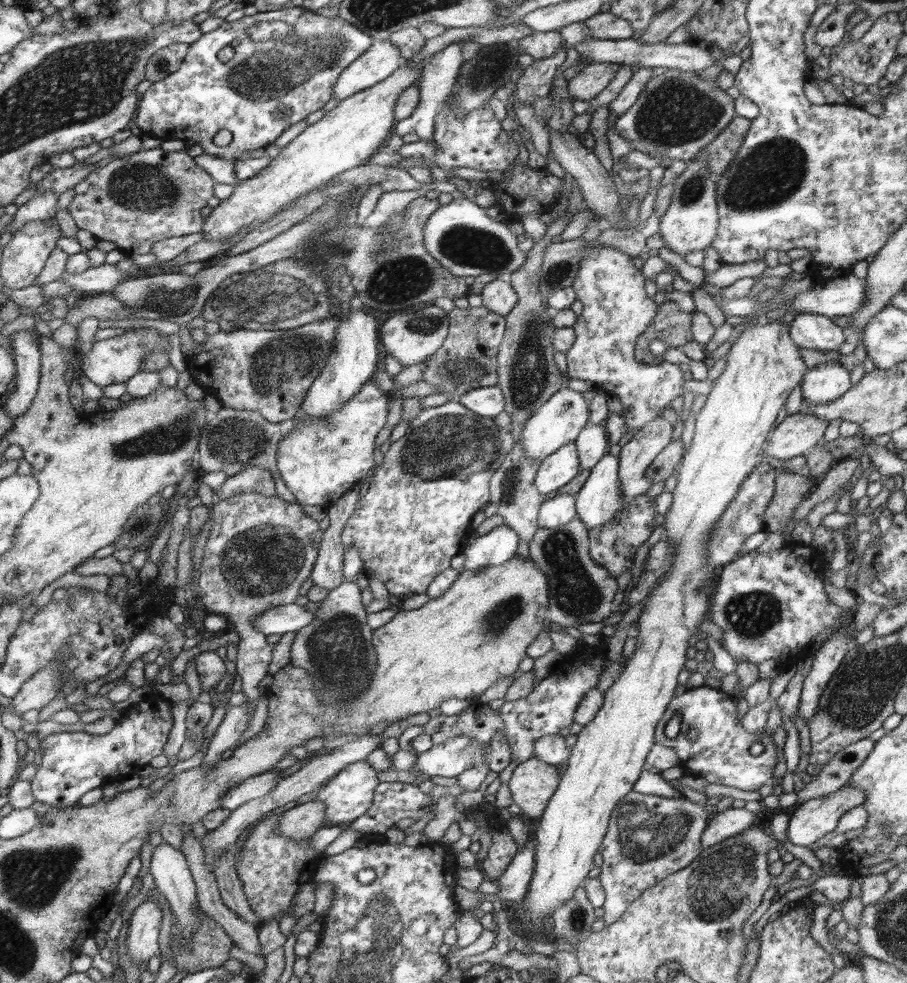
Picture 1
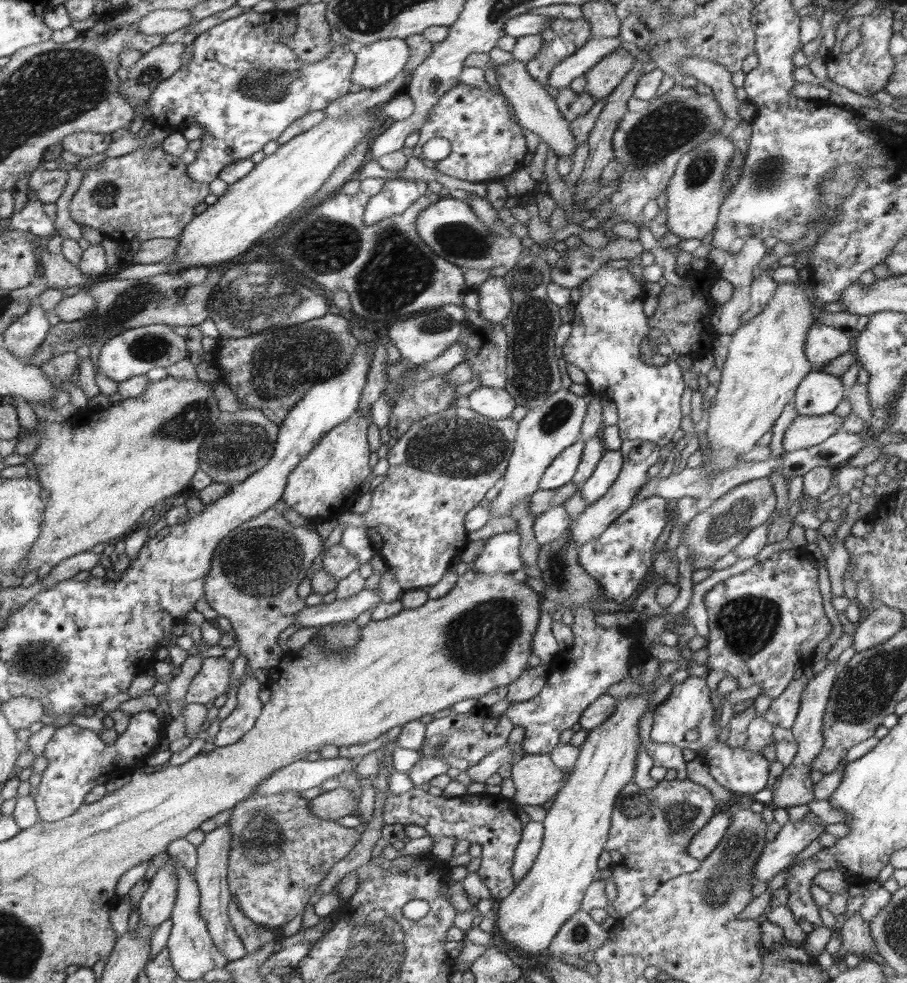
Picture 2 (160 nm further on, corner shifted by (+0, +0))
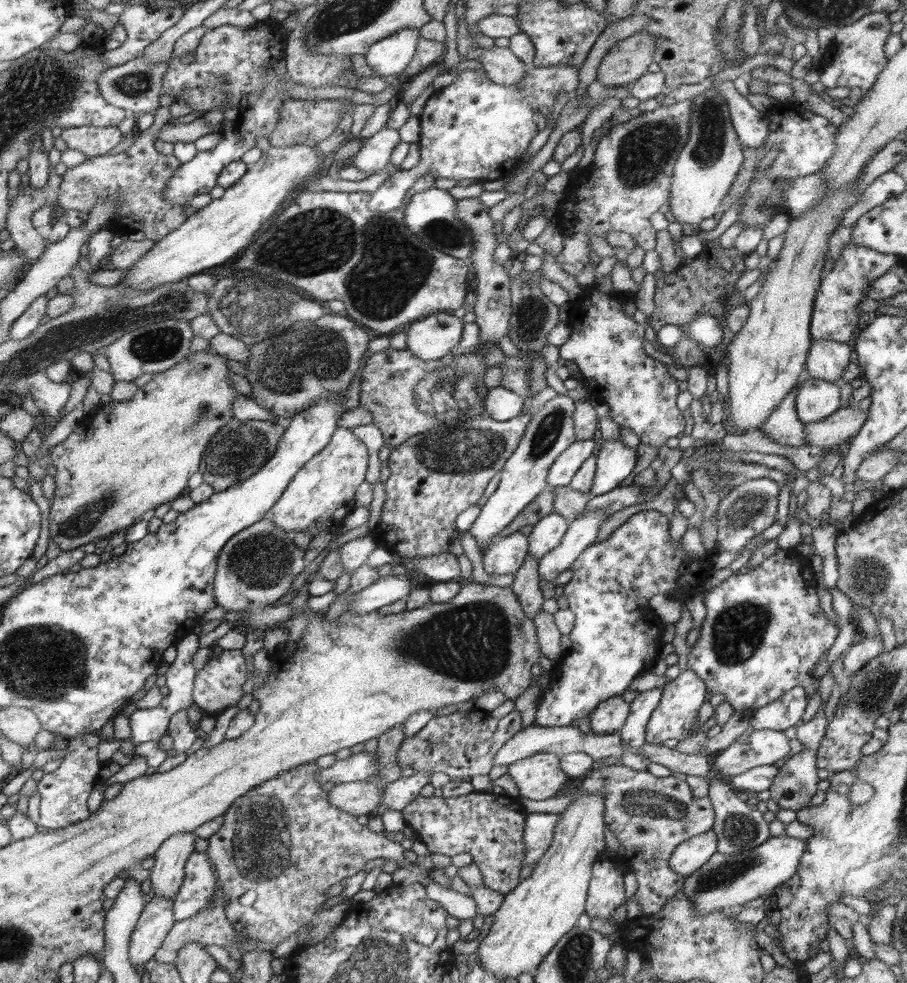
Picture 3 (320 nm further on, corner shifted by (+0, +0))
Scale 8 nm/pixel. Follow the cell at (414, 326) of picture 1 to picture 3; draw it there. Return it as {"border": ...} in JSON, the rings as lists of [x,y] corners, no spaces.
{"border":[[[438,312],[424,317],[404,330],[408,350],[420,360],[440,360],[451,355],[462,338],[462,319],[453,313]]]}

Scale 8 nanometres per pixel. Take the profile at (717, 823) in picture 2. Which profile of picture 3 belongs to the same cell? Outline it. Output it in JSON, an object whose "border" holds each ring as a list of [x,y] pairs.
{"border":[[[713,830],[682,842],[672,851],[670,868],[680,876],[690,876],[717,851],[716,833]]]}

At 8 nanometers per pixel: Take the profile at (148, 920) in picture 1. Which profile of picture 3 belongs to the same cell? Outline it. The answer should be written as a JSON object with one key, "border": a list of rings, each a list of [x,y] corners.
{"border":[[[193,832],[172,836],[155,852],[156,862],[150,868],[150,880],[155,897],[174,898],[186,878],[186,864],[195,852]]]}

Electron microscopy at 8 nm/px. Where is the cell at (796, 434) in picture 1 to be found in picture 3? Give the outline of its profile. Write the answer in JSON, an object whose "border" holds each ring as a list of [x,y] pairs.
{"border":[[[857,406],[841,407],[830,416],[805,424],[807,444],[830,448],[858,434],[868,418],[867,411]]]}

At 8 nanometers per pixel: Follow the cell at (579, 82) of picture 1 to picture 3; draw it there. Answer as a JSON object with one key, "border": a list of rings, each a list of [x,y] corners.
{"border":[[[640,31],[617,42],[601,60],[596,80],[610,88],[630,87],[655,62],[656,37]]]}

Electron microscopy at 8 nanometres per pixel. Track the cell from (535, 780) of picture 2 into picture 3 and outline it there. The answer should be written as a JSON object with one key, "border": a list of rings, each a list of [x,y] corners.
{"border":[[[540,752],[509,764],[508,774],[519,788],[519,798],[530,800],[548,800],[564,788],[569,776],[561,769],[560,759],[557,754]]]}

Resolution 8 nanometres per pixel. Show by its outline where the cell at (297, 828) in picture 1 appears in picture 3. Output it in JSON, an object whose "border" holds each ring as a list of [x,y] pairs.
{"border":[[[374,782],[338,783],[329,792],[332,804],[356,816],[374,814],[381,802],[381,788]]]}

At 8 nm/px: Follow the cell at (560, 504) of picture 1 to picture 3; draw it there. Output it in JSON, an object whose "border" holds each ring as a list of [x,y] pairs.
{"border":[[[552,512],[534,524],[534,528],[528,536],[529,552],[532,558],[540,559],[544,555],[552,553],[564,538],[569,523],[569,519]]]}

